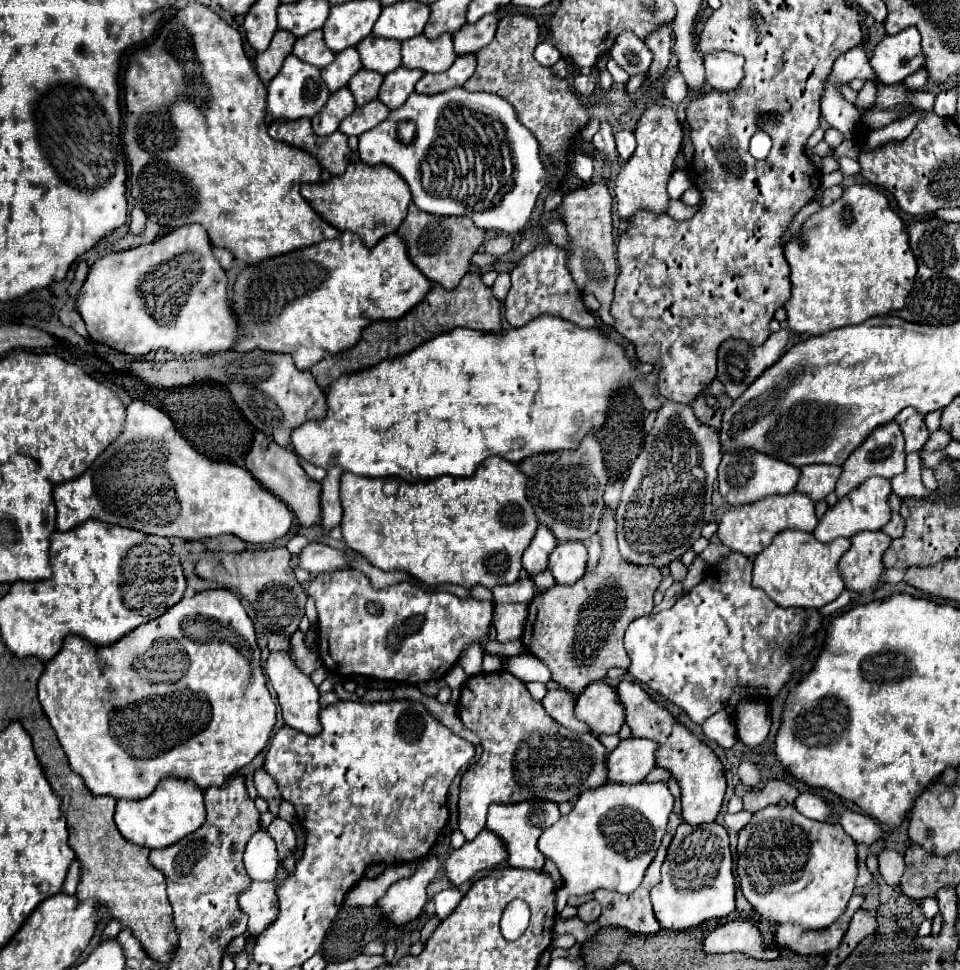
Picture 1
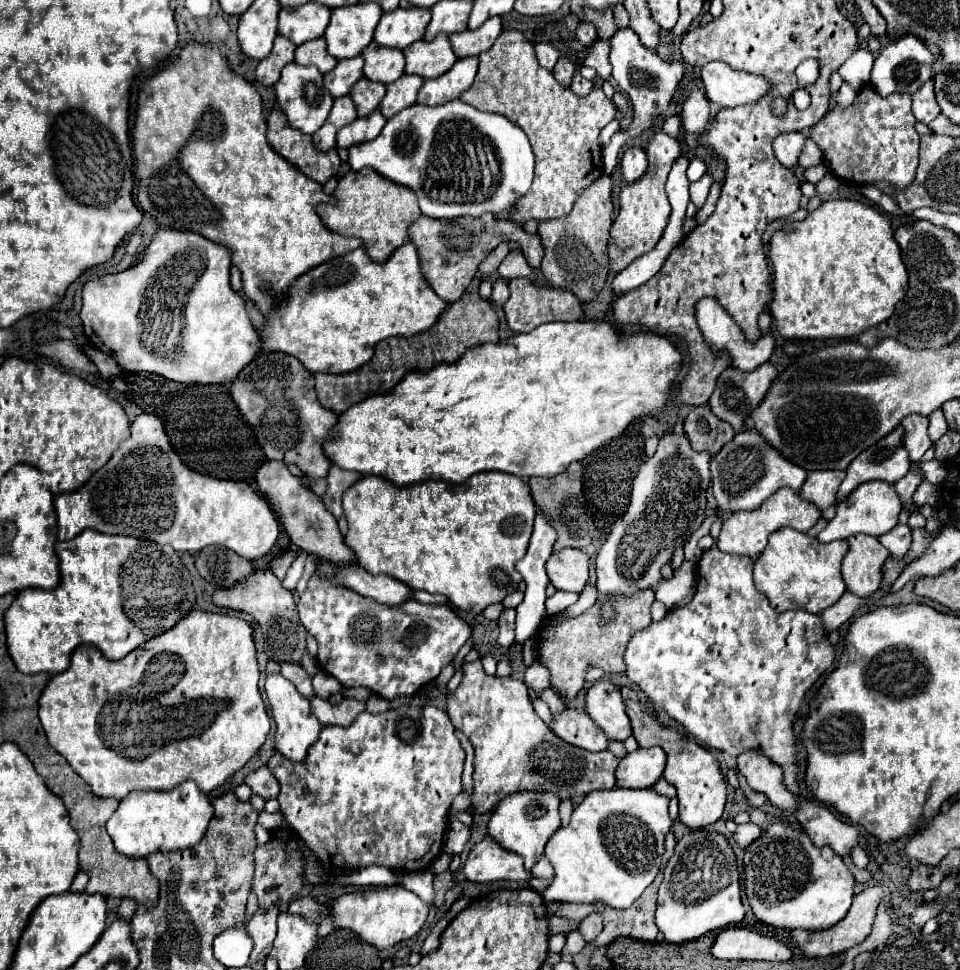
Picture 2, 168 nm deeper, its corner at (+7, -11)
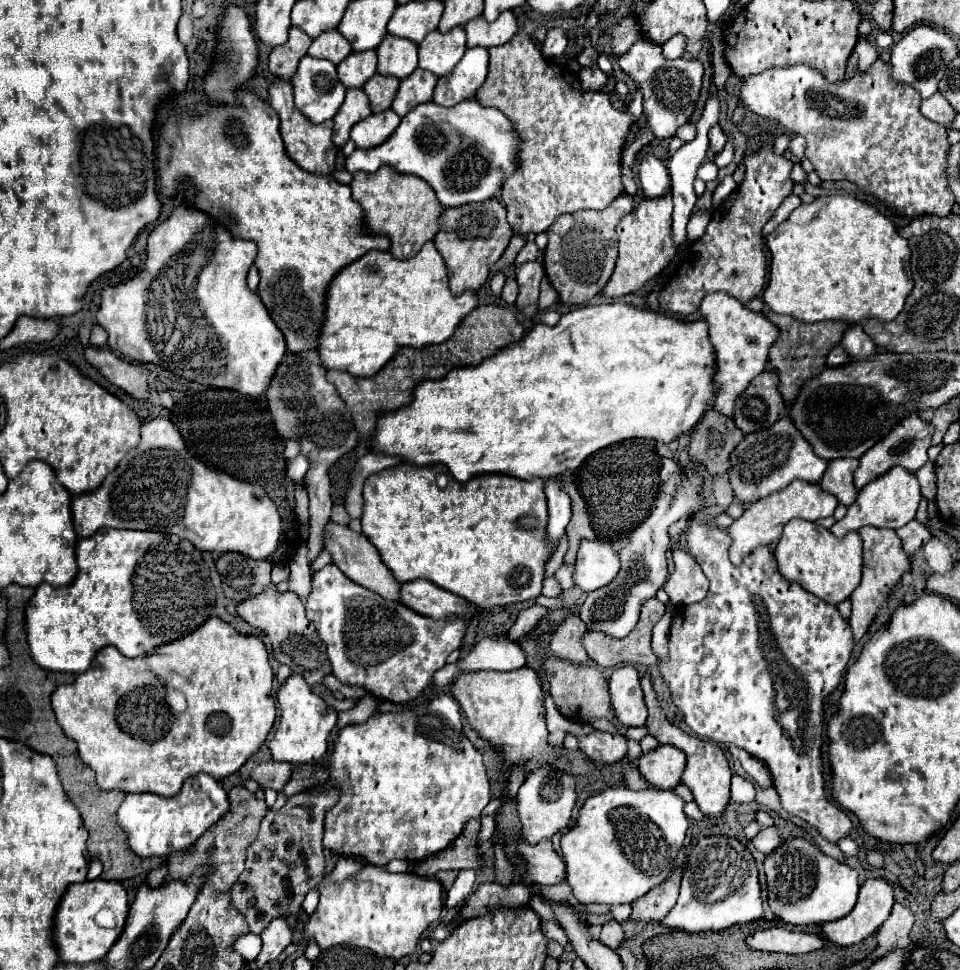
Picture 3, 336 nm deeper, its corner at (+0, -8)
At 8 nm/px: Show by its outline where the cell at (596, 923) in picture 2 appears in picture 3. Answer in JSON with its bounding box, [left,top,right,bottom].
[600,920,624,948]

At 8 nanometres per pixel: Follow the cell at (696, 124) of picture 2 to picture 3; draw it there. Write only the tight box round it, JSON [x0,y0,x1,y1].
[708,124,726,152]

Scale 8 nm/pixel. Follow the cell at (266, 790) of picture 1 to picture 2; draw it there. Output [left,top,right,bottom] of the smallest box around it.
[245,765,279,799]

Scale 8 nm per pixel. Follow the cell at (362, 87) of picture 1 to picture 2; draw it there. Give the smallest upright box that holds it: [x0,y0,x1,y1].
[351,77,387,117]

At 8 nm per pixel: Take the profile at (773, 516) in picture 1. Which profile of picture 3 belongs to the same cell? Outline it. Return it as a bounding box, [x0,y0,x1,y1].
[726,480,838,564]

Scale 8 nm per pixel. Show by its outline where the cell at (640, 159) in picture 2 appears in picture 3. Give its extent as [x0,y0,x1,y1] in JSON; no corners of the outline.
[638,154,670,198]

